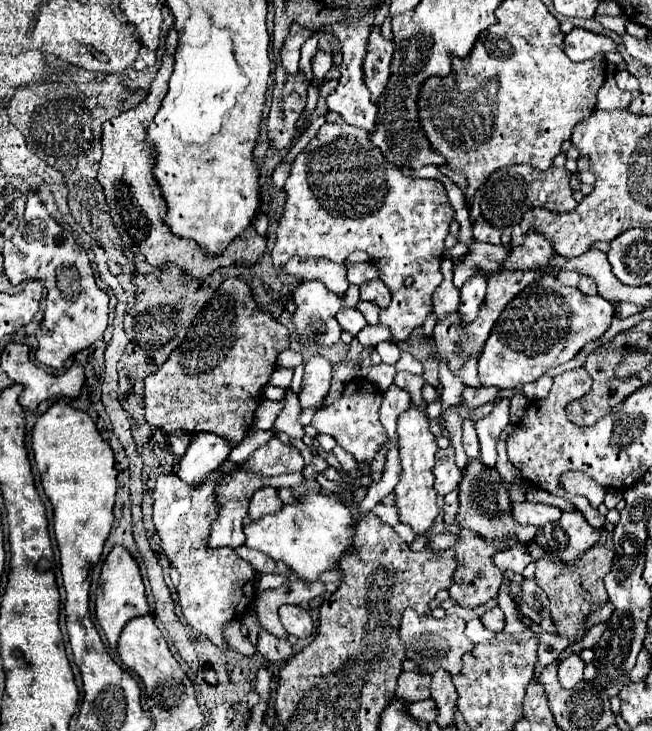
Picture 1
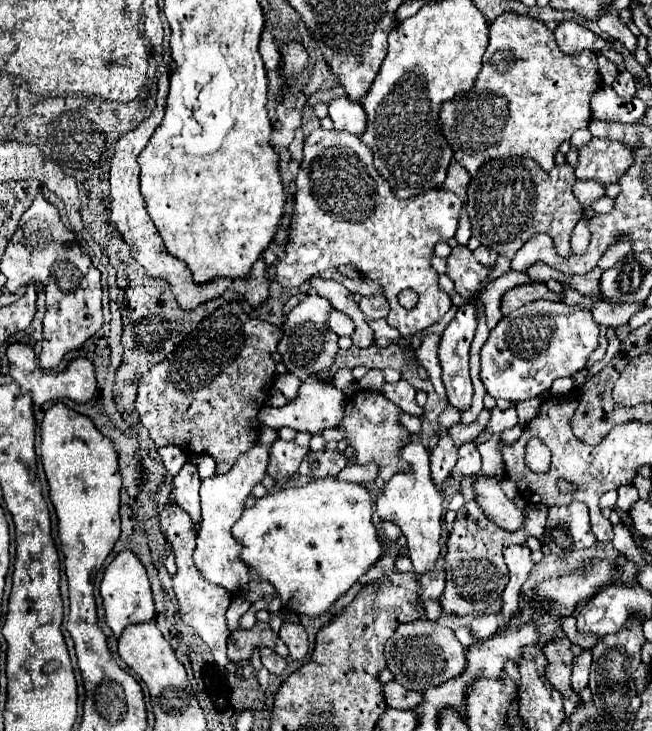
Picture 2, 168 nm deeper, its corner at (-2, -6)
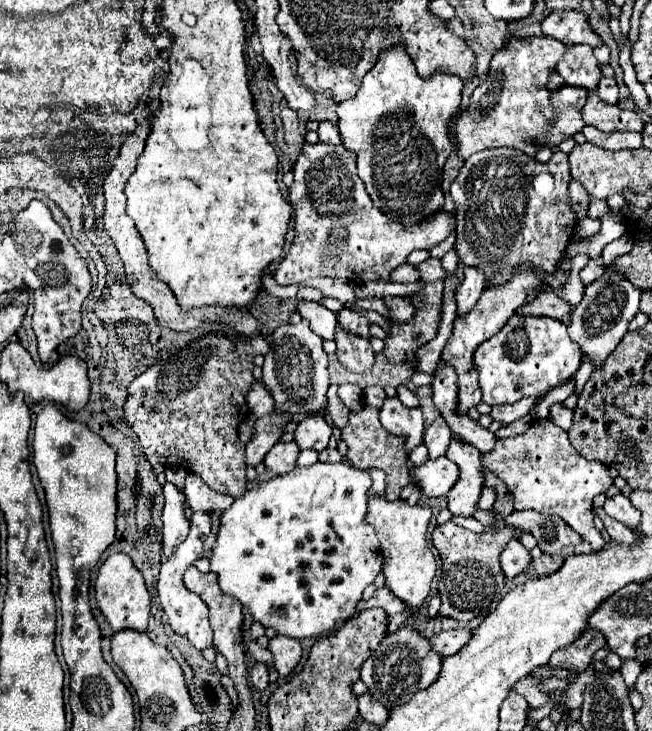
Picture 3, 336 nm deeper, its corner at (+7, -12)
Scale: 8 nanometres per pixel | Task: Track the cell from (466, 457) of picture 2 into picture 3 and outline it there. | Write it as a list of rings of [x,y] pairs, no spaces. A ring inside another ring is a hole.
[[[440,456],[438,460],[428,460],[424,466],[410,470],[414,482],[426,496],[448,494],[460,476],[458,472],[460,470],[456,468],[456,464],[450,462],[446,456]]]

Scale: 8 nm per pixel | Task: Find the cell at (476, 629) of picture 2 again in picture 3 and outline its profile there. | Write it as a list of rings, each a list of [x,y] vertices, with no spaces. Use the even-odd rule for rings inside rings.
[[[456,628],[456,630],[448,630],[448,632],[440,632],[438,636],[432,636],[430,642],[434,646],[434,650],[442,656],[450,656],[456,654],[460,648],[464,648],[468,644],[472,636],[472,630],[468,628]]]

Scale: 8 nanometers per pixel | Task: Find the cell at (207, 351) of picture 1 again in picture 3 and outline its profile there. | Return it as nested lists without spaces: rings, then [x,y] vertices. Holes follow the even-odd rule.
[[[208,332],[198,340],[192,340],[186,348],[170,356],[168,360],[156,362],[152,368],[136,376],[128,386],[128,400],[124,404],[124,418],[130,428],[138,434],[142,450],[148,462],[164,466],[180,466],[198,474],[208,488],[228,494],[232,498],[246,492],[246,462],[244,446],[238,438],[238,426],[248,416],[246,394],[254,384],[254,356],[266,354],[268,344],[262,336],[254,338],[254,344],[238,344],[238,340],[224,336],[222,332]]]

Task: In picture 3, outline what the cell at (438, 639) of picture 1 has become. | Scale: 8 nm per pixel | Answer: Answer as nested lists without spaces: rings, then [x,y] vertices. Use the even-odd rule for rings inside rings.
[[[404,626],[386,636],[386,640],[372,652],[360,670],[360,680],[368,686],[368,692],[382,704],[394,708],[406,702],[418,690],[432,686],[442,670],[442,656],[432,652],[432,644],[412,626]]]

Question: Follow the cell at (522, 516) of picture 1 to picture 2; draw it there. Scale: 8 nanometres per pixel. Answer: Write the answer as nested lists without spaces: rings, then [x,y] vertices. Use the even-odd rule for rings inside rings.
[[[477,474],[477,480],[473,484],[473,492],[475,492],[475,502],[479,504],[479,508],[483,510],[483,516],[491,522],[495,522],[499,528],[505,530],[517,530],[521,528],[523,522],[523,510],[515,508],[515,504],[503,494],[499,476],[493,478],[485,478],[481,474]]]

